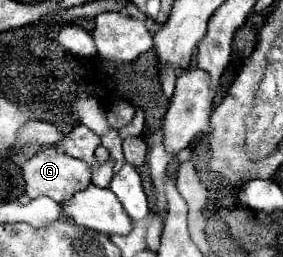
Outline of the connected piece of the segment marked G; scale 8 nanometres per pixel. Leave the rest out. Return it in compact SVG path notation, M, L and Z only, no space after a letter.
M42 147L42 151L38 151L32 159L28 159L22 167L22 175L26 181L26 195L28 197L52 197L54 201L64 201L70 199L76 191L82 191L90 185L90 167L88 163L74 159L70 155L64 153L64 149L60 147Z

